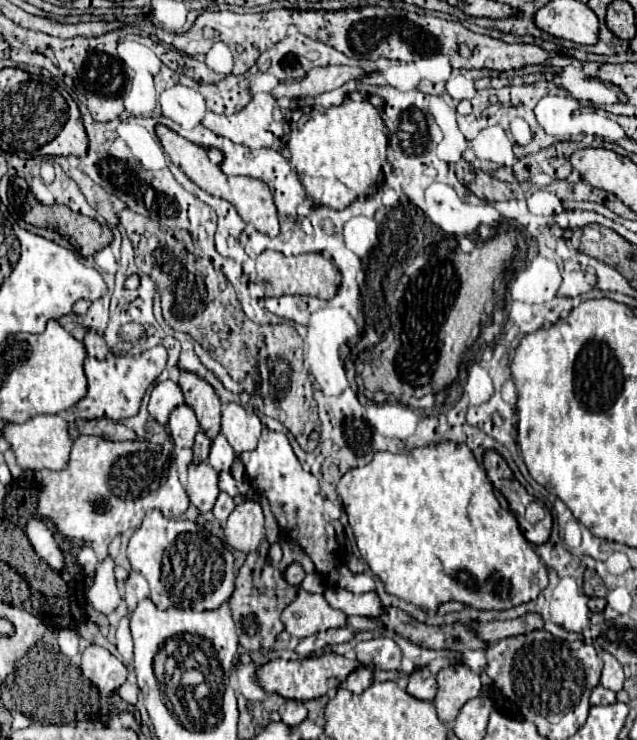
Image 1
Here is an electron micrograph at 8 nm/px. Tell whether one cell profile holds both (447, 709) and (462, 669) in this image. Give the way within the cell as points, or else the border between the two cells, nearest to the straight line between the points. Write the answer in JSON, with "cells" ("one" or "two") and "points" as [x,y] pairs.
{"cells":"one","points":[[457,680]]}

